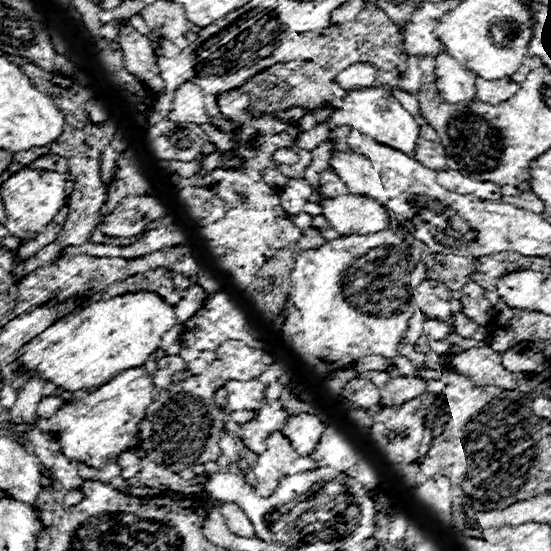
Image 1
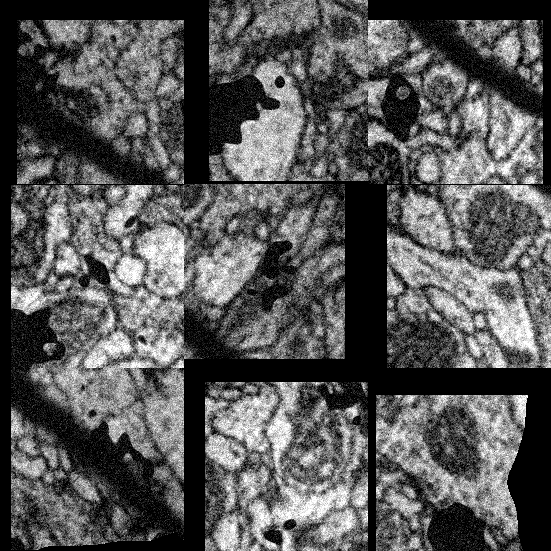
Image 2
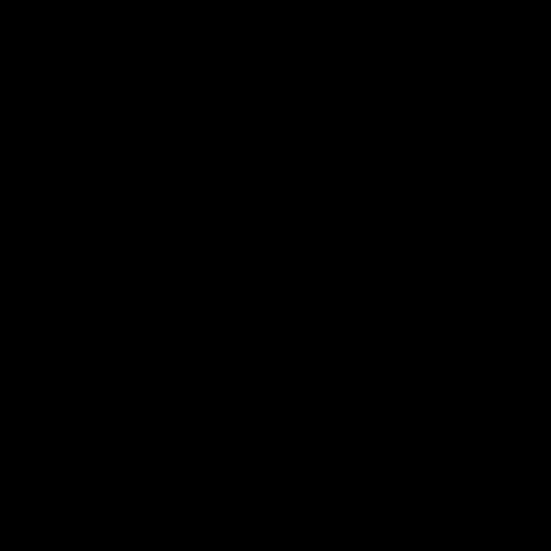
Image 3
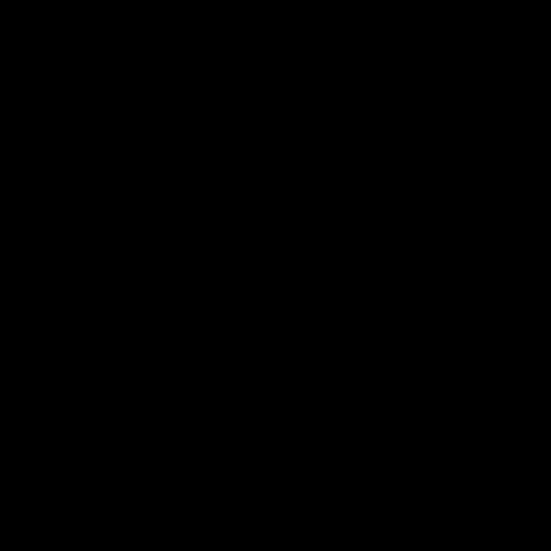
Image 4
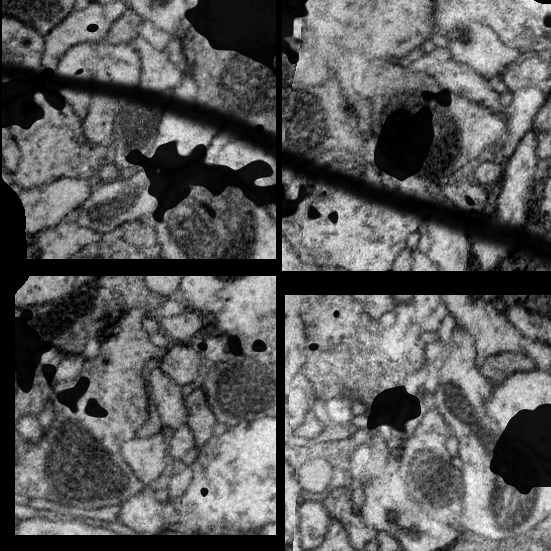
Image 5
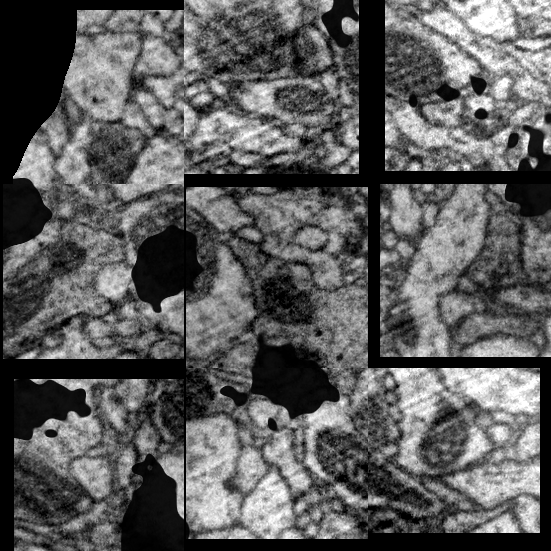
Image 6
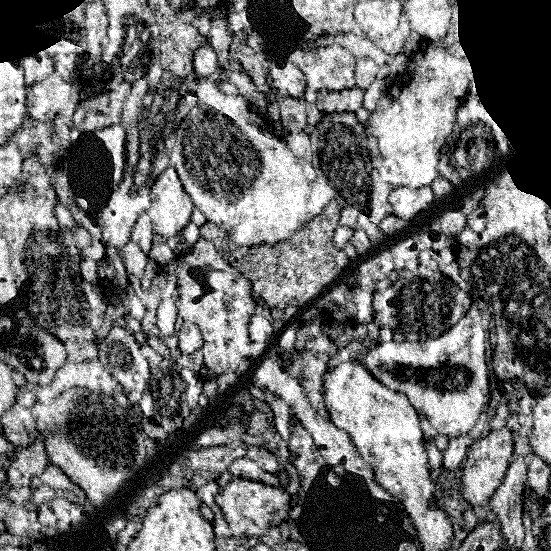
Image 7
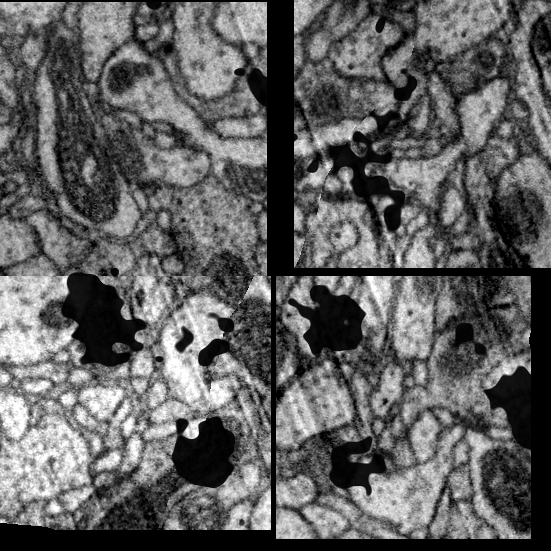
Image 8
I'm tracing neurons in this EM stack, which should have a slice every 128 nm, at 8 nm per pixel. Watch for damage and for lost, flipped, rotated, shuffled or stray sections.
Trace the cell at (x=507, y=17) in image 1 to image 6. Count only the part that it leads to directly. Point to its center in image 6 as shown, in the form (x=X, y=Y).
(x=95, y=70)

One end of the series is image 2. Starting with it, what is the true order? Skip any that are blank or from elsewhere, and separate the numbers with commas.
2, 1, 7, 5, 6, 8

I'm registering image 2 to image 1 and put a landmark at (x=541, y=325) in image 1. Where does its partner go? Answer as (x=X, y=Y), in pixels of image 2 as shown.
(x=71, y=519)

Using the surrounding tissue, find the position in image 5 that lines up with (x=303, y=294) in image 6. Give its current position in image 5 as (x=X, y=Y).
(x=352, y=330)

